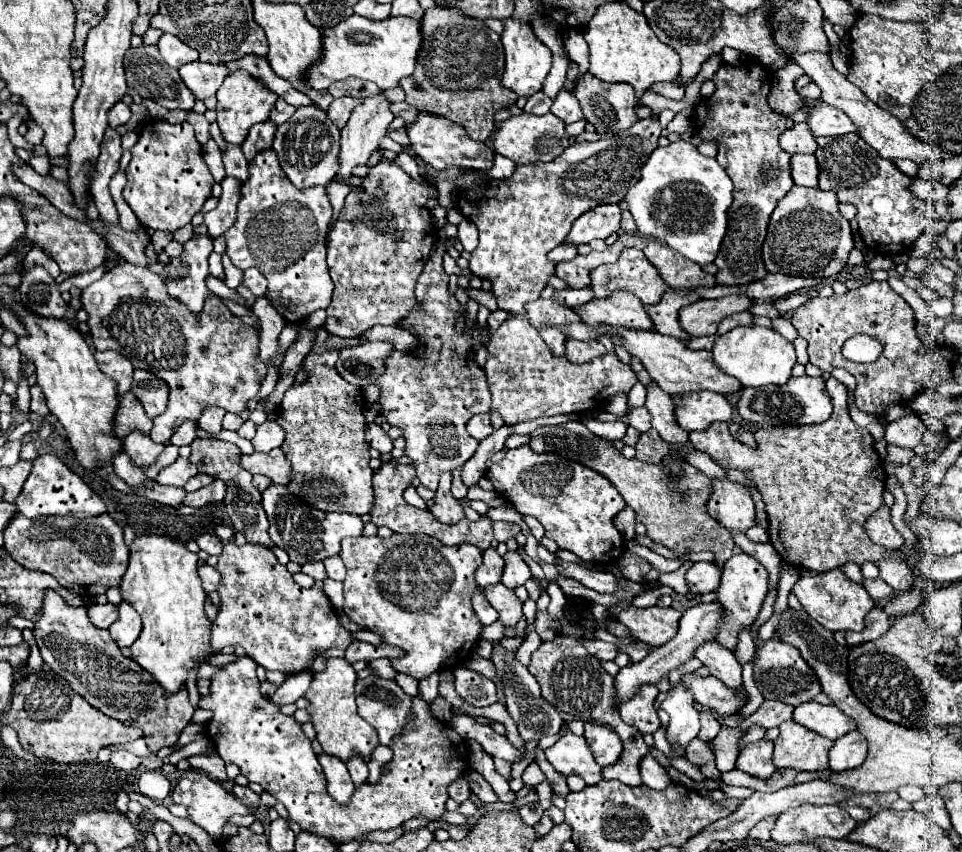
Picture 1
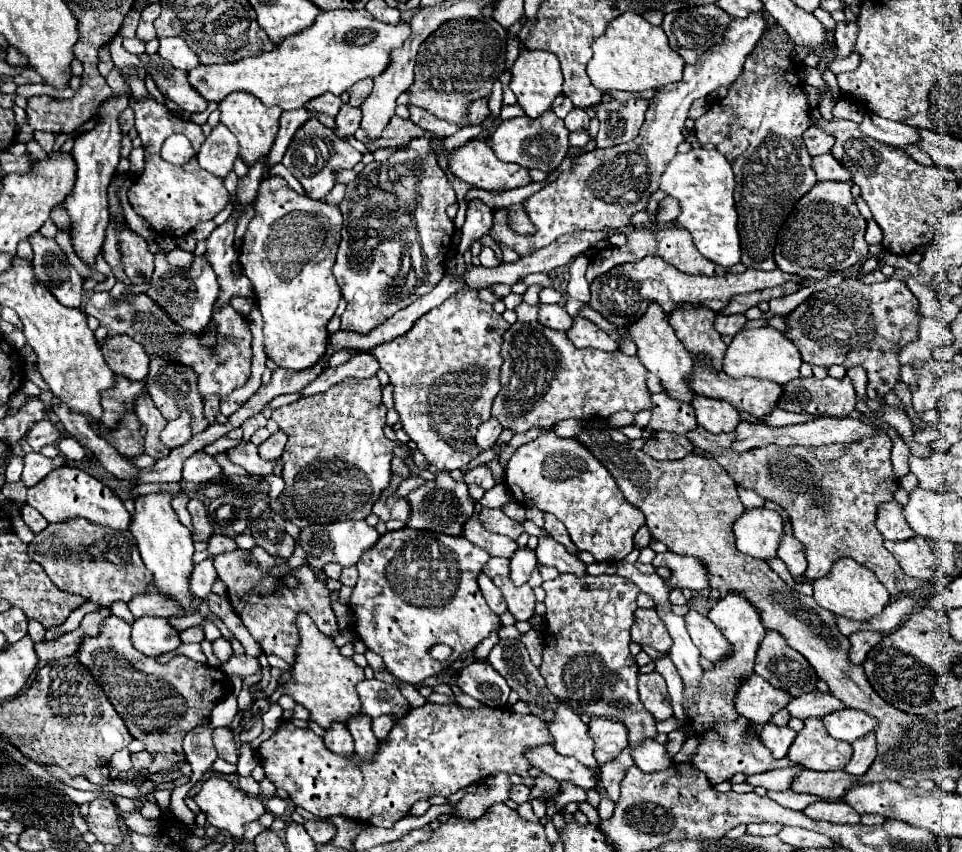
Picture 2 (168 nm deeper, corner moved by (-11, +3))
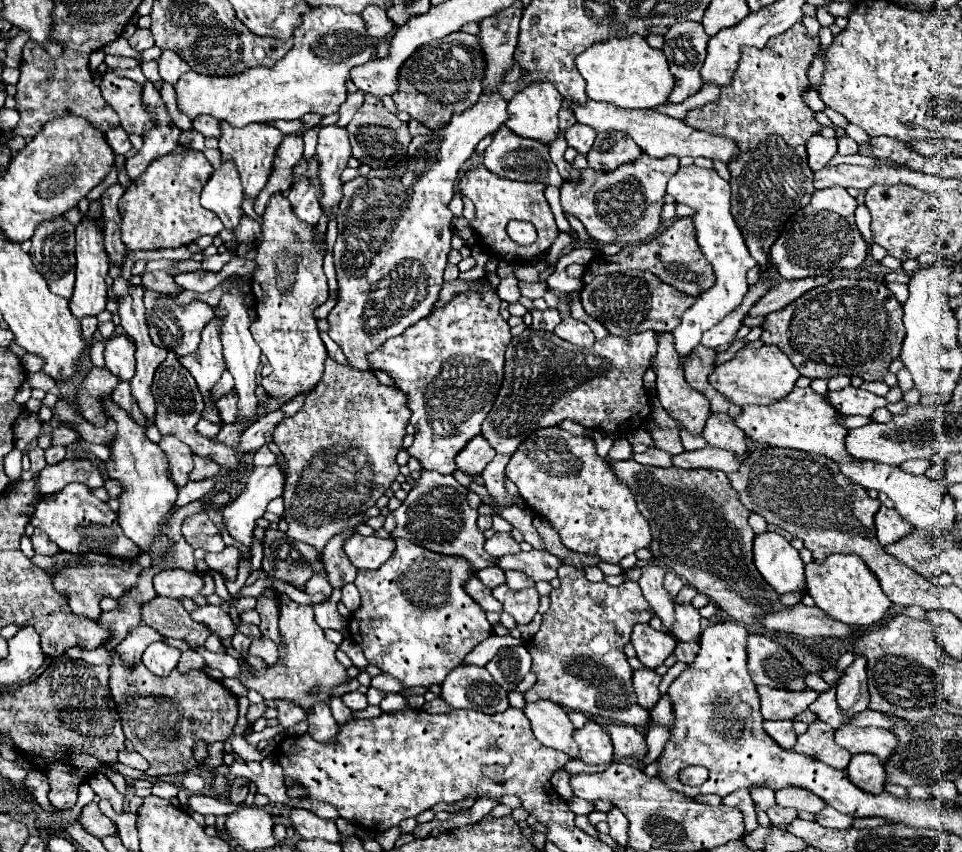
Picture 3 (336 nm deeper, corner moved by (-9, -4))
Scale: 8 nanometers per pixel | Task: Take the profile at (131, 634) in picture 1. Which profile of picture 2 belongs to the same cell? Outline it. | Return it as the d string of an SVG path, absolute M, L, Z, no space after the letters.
M142 616L132 624L132 644L146 656L172 652L180 646L180 638L172 636L172 626L166 618Z

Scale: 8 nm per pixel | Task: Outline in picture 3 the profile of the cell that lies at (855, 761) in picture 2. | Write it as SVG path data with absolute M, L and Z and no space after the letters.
M854 755L846 771L848 771L850 781L858 785L858 789L872 795L878 795L884 791L886 771L880 759L874 759L874 755Z

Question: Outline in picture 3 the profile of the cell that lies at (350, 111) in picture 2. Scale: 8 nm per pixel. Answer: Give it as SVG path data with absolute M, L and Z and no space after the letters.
M326 125L318 131L318 181L322 187L320 207L328 219L336 219L338 205L342 199L342 181L340 173L346 169L346 161L350 159L350 141L344 127Z

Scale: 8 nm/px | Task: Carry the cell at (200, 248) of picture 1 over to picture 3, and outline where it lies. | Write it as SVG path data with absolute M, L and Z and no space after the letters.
M144 291L144 305L146 305L146 323L150 331L150 339L156 347L162 347L166 351L172 351L176 355L190 355L200 345L200 333L202 329L212 321L214 311L206 303L194 301L186 307L180 307L176 303L176 297L170 295L158 295L156 291Z

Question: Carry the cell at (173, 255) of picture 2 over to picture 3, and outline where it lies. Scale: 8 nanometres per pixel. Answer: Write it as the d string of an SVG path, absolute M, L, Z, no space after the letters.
M194 271L194 273L182 273L174 277L176 281L182 283L182 287L190 289L190 291L198 291L198 293L206 293L212 291L220 281L224 281L222 271L220 273L208 273L208 271Z

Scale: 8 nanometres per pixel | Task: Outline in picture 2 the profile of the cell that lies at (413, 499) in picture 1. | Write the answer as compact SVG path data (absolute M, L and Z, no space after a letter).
M440 472L436 476L436 480L424 482L416 490L412 490L408 494L408 502L412 508L412 518L408 522L408 528L444 532L444 534L452 534L452 536L462 534L464 520L468 520L468 516L472 516L472 512L474 512L474 500L468 496L466 484L452 480L448 472Z

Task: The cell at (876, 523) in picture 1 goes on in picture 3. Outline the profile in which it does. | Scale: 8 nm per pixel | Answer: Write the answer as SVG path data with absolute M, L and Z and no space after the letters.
M880 507L876 513L876 535L882 547L906 537L914 527L896 511L896 509L888 509L888 507Z

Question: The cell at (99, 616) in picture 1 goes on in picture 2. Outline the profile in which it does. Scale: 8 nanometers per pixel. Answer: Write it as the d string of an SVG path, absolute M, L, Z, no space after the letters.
M142 594L142 596L134 596L128 602L128 608L134 614L134 618L140 618L140 616L164 616L164 618L170 618L172 608L176 608L176 604L172 604L172 600L164 600L164 596Z

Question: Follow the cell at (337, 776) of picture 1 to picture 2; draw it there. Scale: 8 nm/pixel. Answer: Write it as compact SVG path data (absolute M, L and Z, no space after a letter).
M332 724L332 728L326 730L326 734L324 734L324 744L330 752L334 752L338 756L344 756L344 758L354 756L352 736L350 736L348 728L344 728L344 724Z

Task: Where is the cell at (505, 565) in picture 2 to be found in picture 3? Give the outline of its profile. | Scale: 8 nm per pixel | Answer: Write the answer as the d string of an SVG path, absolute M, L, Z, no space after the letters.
M486 567L486 569L478 571L476 575L478 575L478 579L480 579L486 587L490 587L490 589L494 589L494 587L498 587L498 585L504 585L504 571L502 571L500 567Z

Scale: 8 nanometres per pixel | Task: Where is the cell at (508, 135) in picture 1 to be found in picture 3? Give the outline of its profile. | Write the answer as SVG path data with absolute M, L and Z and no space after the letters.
M502 125L494 133L492 143L488 145L488 149L482 157L482 165L490 173L494 173L502 179L510 179L510 181L538 181L544 185L554 185L554 187L562 187L562 183L564 183L554 161L550 159L548 147L544 143L538 143L536 139L522 139L522 137L514 135L506 125Z

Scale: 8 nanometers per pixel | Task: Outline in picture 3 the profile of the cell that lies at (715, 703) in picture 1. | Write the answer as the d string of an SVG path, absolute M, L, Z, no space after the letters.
M758 687L762 717L764 719L794 719L802 711L806 711L818 697L816 691L788 691L788 689L772 689Z

